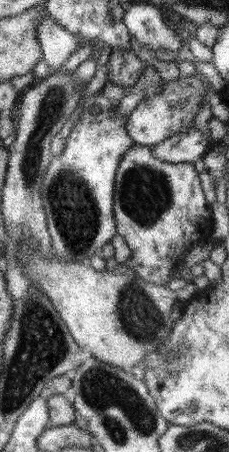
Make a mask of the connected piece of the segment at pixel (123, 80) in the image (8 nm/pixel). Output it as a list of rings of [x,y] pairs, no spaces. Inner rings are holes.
[[[130,50],[111,52],[108,65],[108,81],[126,88],[136,84],[148,66]]]

